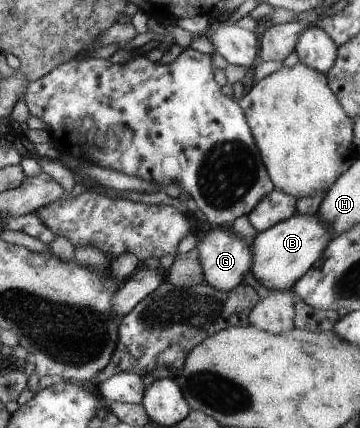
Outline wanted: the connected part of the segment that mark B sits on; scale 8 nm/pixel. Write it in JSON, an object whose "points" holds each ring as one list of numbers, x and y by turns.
{"points":[[294,213,290,218,277,222,270,229,256,233,251,240,251,268,255,280,270,291,288,290,311,268,330,240,327,224,324,225,317,214]]}

